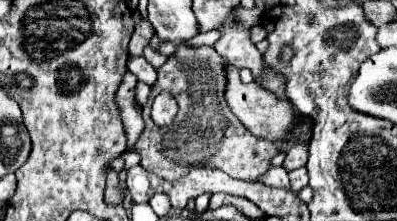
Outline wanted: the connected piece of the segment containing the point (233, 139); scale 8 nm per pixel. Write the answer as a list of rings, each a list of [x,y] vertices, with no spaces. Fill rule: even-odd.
[[[187,41],[175,43],[175,53],[157,69],[157,81],[143,107],[145,129],[133,151],[141,155],[141,167],[175,181],[191,169],[221,169],[243,181],[255,181],[271,167],[271,159],[279,149],[275,143],[255,137],[225,103],[225,59],[217,55],[213,45],[193,47]],[[161,91],[171,91],[179,103],[179,113],[169,127],[157,127],[151,121],[151,103]]]

